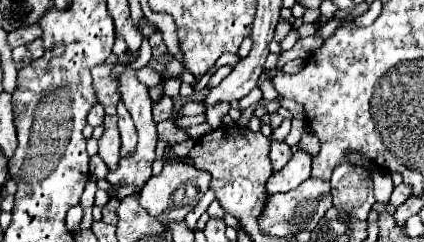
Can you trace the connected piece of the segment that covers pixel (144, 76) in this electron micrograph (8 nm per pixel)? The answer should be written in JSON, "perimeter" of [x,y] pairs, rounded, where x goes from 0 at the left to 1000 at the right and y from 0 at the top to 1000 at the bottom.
{"perimeter":[[[342,269],[342,277],[333,277],[333,285],[323,293],[323,326],[328,326],[337,351],[347,351],[347,360],[366,360],[366,351],[380,335],[380,318],[370,310],[366,285],[351,293],[351,269]]]}

